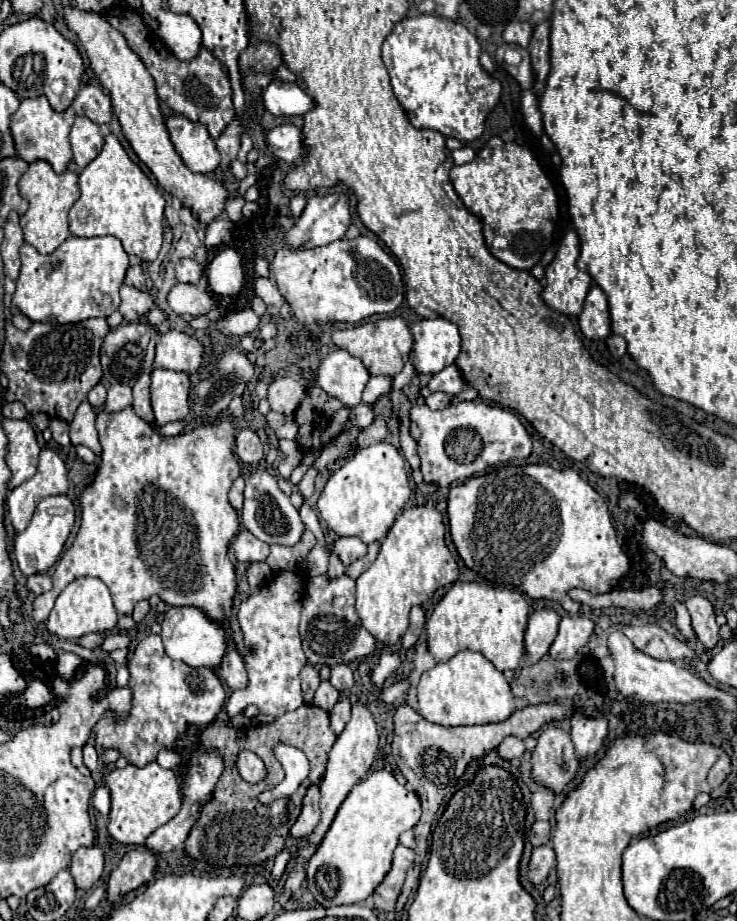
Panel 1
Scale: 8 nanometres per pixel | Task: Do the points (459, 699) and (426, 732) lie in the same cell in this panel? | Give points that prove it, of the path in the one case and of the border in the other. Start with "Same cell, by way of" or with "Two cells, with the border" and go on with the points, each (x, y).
Two cells, with the border (417, 710), (427, 721), (451, 727), (498, 723), (508, 719), (516, 710)

